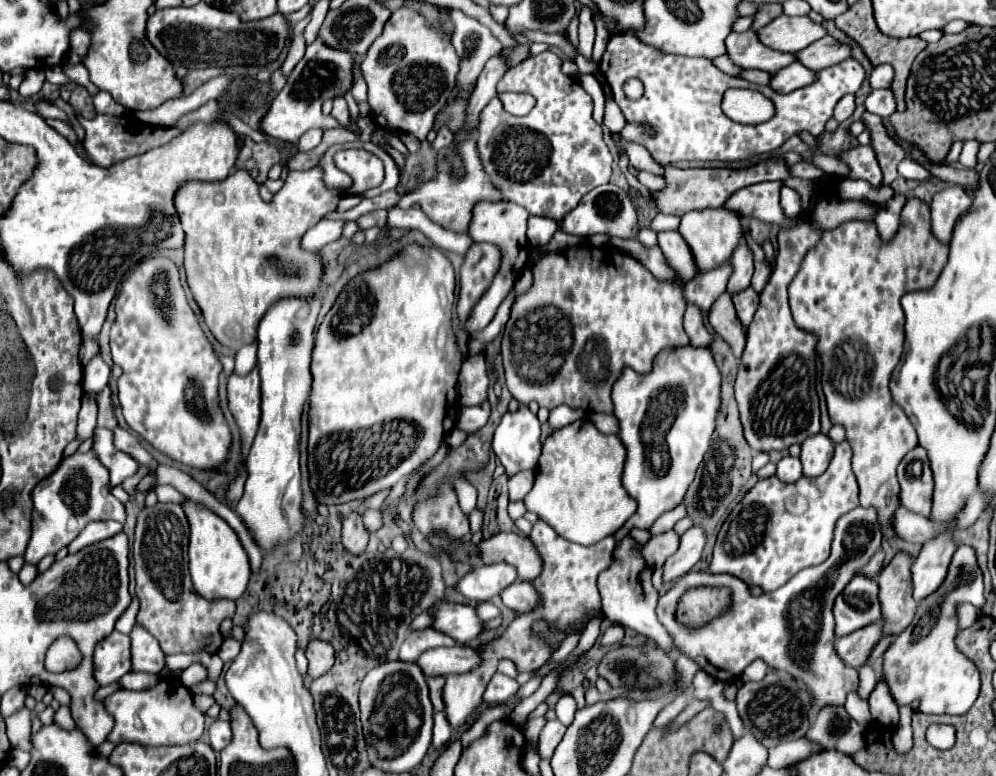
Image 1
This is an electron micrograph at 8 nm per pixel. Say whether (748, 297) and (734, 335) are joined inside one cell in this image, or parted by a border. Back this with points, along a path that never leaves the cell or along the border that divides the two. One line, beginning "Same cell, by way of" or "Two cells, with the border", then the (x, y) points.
Two cells, with the border (732, 296), (732, 300), (735, 304), (735, 307), (737, 308), (737, 315), (739, 316), (741, 323), (743, 323), (743, 325), (748, 326)

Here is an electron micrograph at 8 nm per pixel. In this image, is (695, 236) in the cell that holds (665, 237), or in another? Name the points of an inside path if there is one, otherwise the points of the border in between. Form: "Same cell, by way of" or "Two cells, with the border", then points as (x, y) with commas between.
Two cells, with the border (679, 230), (687, 245), (691, 247), (691, 253), (693, 253), (693, 257), (698, 265), (698, 272)

